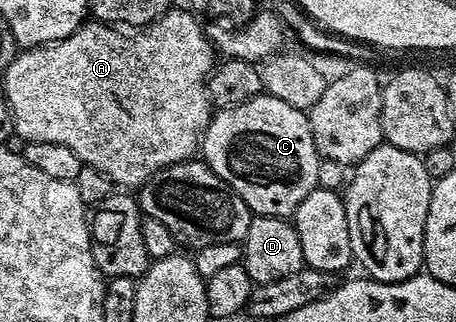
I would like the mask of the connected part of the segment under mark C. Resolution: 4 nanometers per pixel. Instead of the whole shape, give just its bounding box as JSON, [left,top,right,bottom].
[202,92,320,218]

